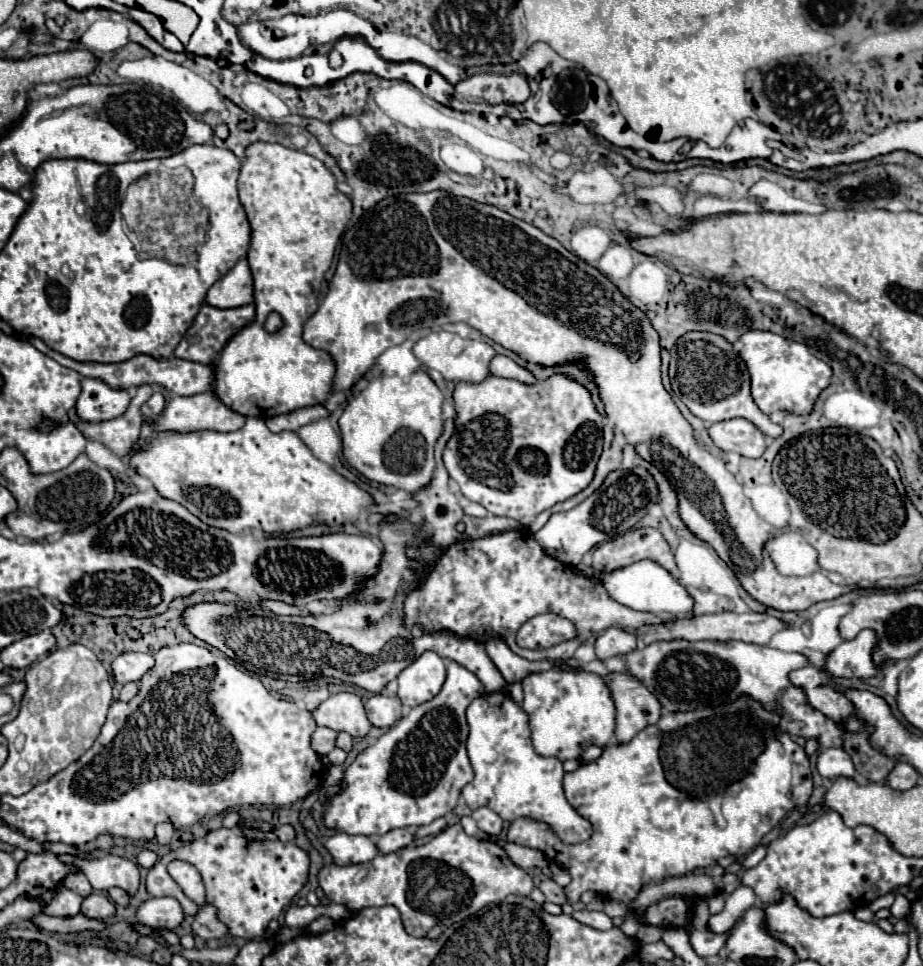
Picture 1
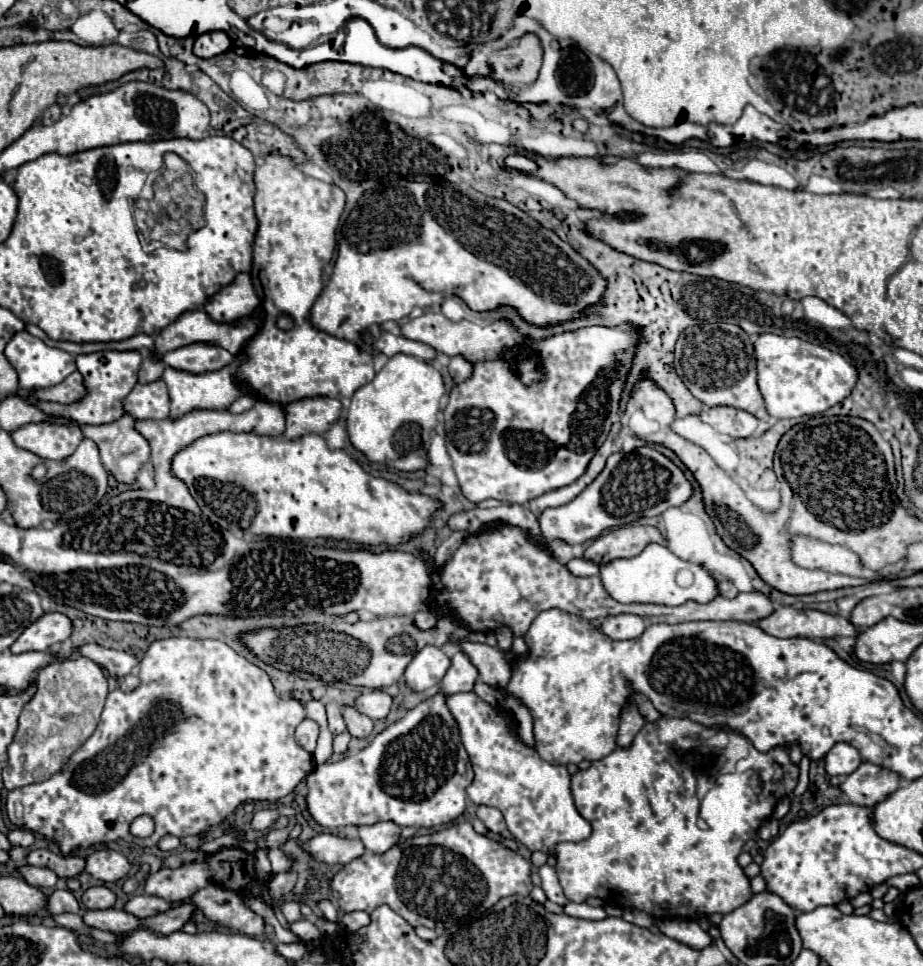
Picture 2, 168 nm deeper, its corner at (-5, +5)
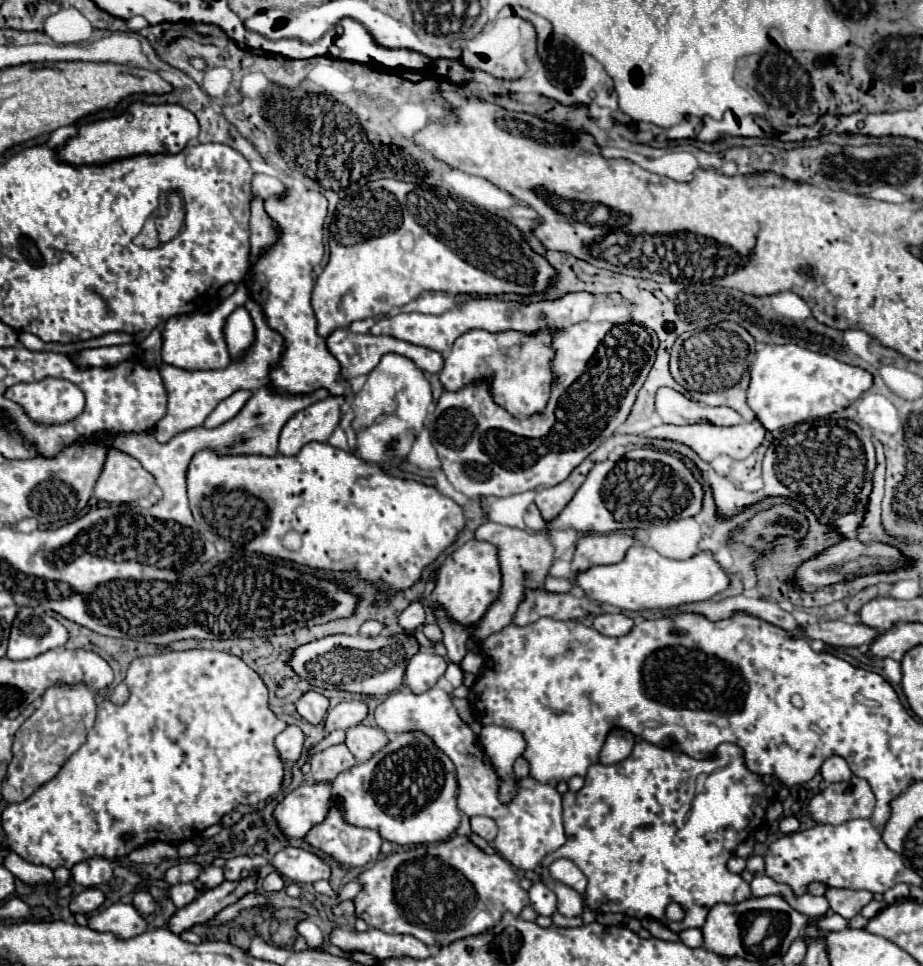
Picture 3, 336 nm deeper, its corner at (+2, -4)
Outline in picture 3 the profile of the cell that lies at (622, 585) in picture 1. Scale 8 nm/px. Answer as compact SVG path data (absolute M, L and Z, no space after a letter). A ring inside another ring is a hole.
M631 546L619 564L593 566L577 574L575 584L583 588L591 600L609 604L619 610L667 610L679 604L711 600L717 592L723 592L729 586L729 578L719 568L711 552L701 552L689 560L671 560L663 558L653 548Z

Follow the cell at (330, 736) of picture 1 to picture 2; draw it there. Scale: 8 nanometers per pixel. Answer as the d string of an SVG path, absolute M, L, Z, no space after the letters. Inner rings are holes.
M304 719L304 721L296 727L294 737L296 737L296 741L298 741L298 745L300 745L300 747L304 747L306 751L310 751L310 753L312 753L312 751L316 749L318 725L316 725L314 721L310 721L310 719Z

